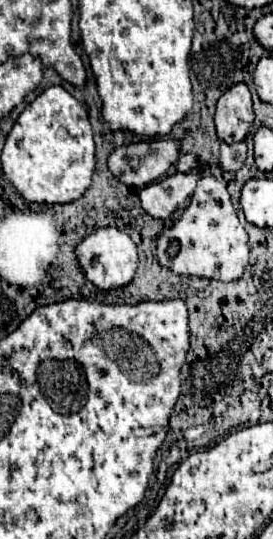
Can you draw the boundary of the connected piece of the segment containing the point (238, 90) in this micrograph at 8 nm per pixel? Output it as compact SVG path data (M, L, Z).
M245 83L233 85L217 101L215 125L219 139L225 143L243 141L253 125L253 117L255 115L253 115L249 87Z

